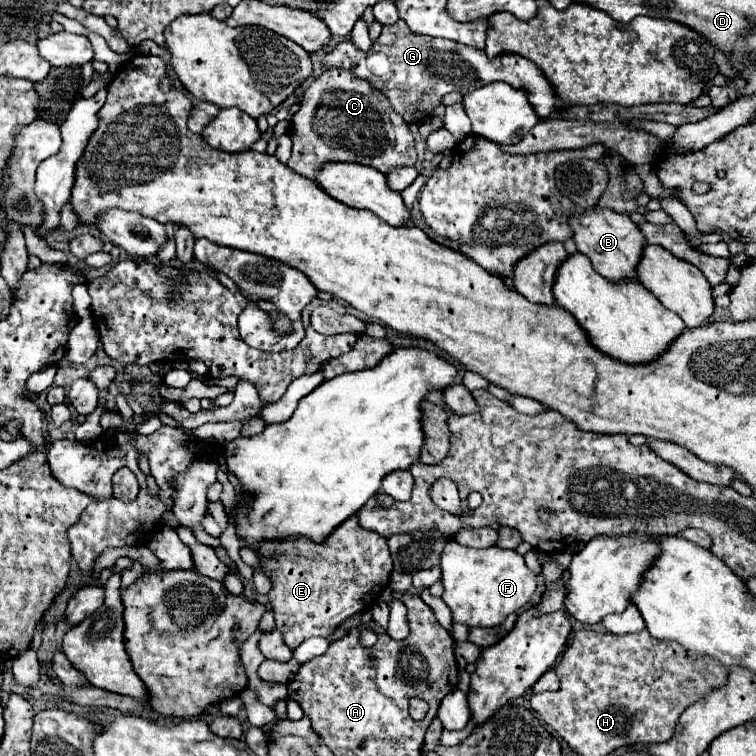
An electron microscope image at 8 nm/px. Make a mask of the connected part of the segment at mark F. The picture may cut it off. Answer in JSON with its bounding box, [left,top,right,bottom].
[441,541,535,627]

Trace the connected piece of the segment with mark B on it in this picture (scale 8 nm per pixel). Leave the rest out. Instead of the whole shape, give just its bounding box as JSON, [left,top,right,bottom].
[569,207,645,281]

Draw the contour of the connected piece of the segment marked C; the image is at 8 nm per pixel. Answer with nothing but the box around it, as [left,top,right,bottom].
[287,69,417,179]

